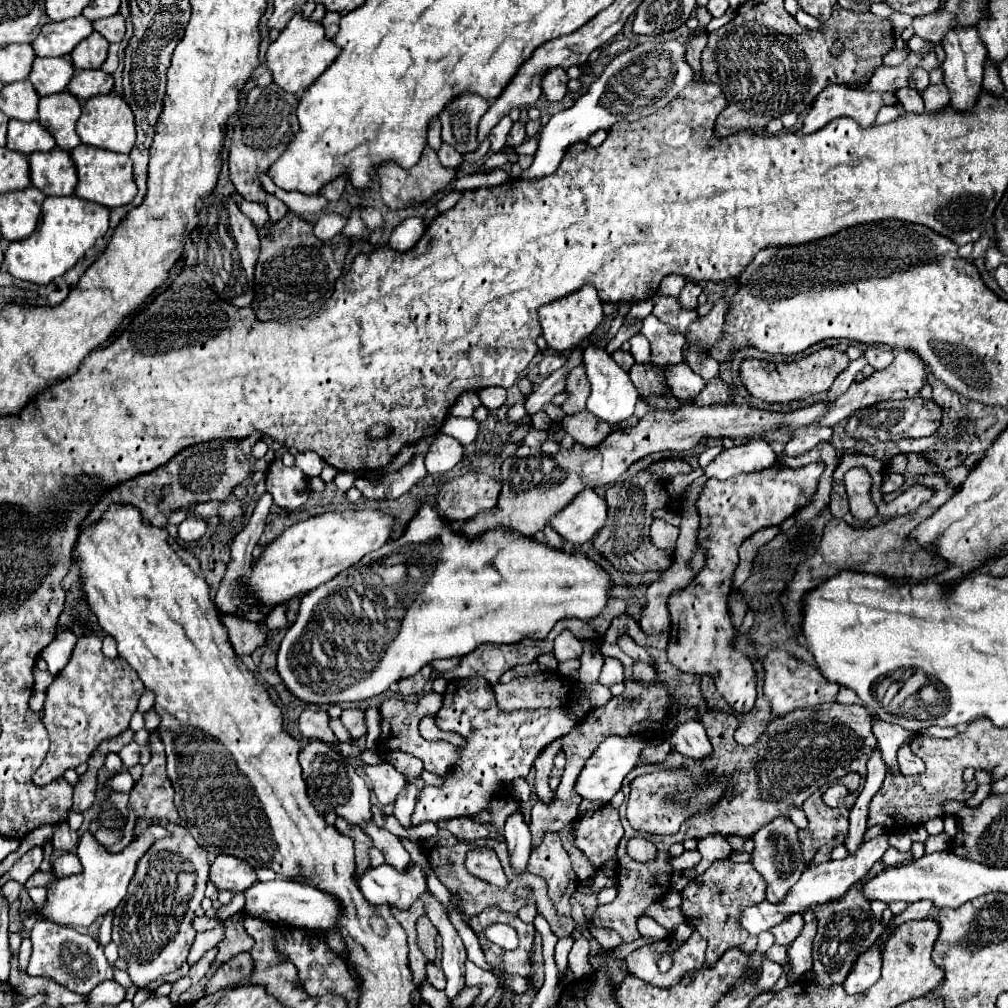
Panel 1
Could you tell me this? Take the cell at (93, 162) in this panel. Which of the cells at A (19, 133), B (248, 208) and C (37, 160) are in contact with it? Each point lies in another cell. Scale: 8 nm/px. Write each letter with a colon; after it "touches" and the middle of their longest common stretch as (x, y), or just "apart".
A: apart
B: apart
C: touches (75, 171)

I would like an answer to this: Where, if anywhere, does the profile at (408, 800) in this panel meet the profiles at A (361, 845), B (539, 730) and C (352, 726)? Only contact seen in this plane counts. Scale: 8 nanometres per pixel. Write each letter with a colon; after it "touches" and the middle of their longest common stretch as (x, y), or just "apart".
A: apart
B: touches (414, 809)
C: apart

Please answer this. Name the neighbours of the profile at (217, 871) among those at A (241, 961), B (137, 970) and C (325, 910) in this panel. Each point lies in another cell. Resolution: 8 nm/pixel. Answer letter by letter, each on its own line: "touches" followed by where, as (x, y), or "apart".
A: apart
B: touches (209, 869)
C: touches (250, 885)

